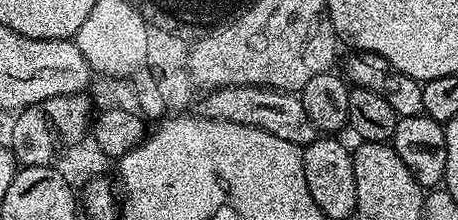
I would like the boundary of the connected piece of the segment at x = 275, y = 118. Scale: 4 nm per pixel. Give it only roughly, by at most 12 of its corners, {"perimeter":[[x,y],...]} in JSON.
{"perimeter":[[209,90],[203,120],[252,126],[299,146],[320,136],[301,95]]}

